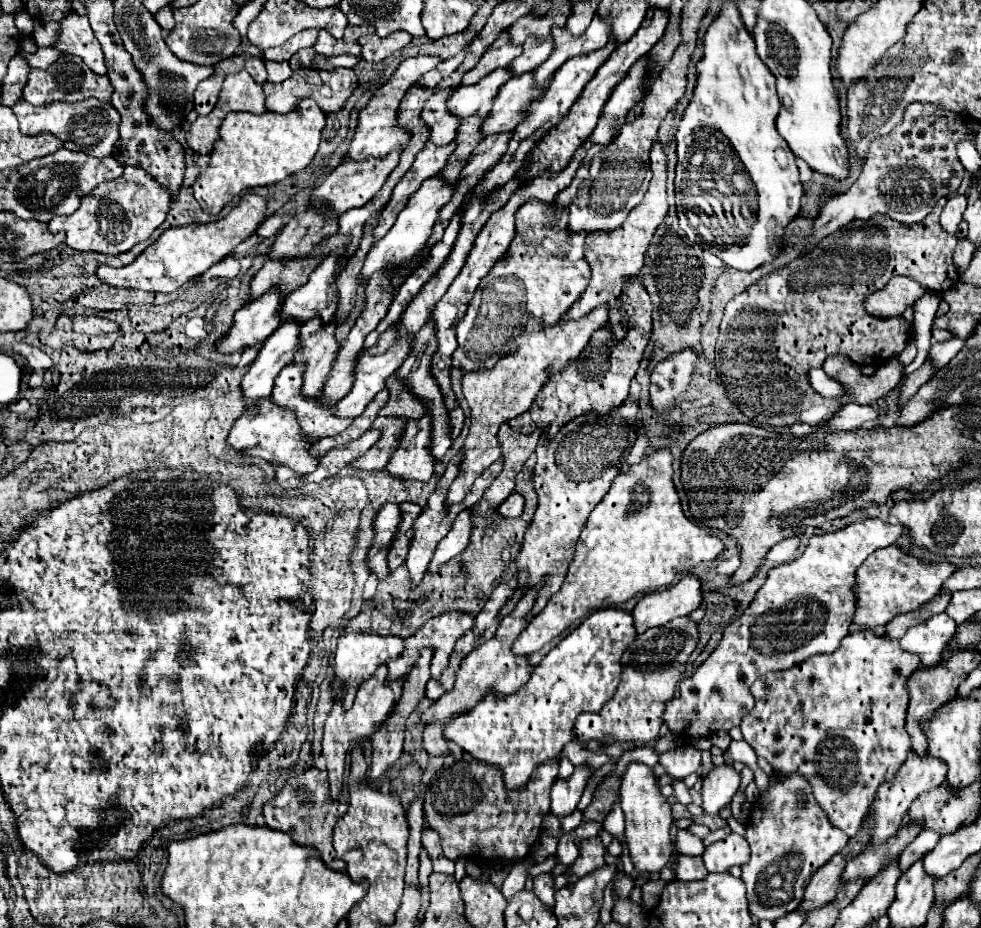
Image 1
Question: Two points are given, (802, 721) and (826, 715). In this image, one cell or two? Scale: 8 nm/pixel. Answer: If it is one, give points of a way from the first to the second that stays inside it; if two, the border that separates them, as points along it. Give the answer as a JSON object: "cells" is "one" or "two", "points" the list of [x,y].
{"cells":"one","points":[[814,715]]}

